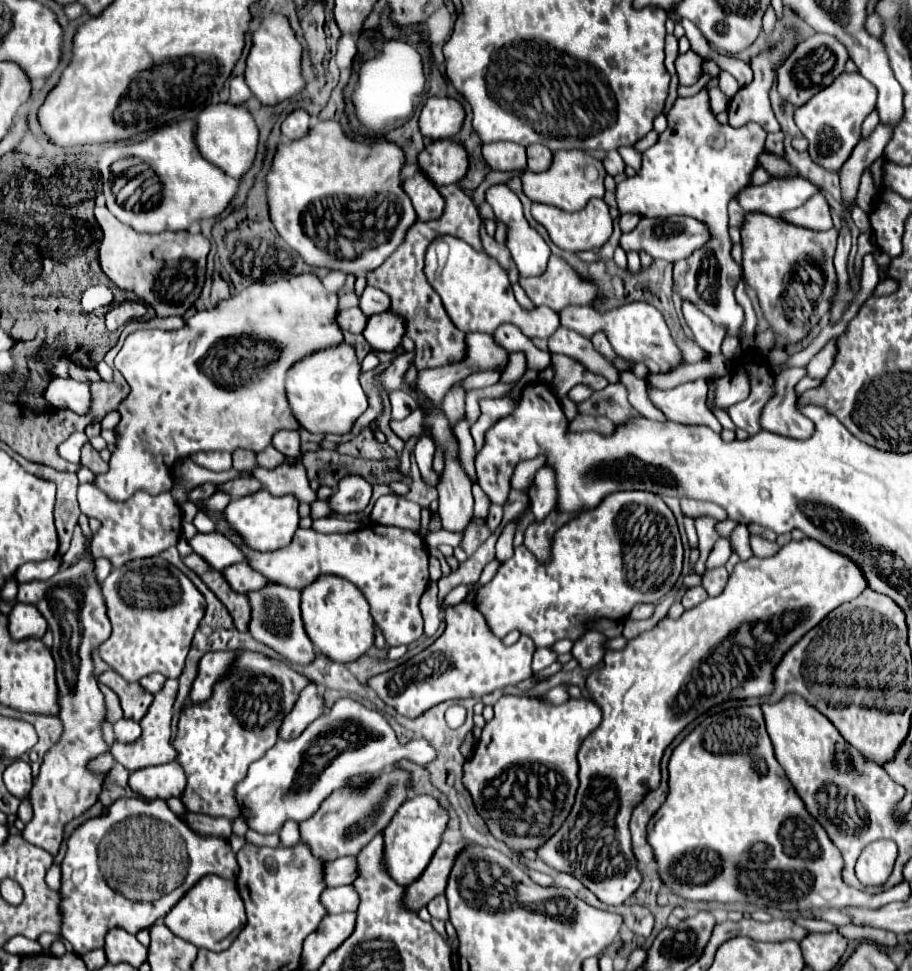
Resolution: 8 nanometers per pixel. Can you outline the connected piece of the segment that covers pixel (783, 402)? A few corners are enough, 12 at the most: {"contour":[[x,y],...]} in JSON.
{"contour":[[784,368],[762,428],[806,440],[814,424],[794,410],[794,386],[806,368]]}

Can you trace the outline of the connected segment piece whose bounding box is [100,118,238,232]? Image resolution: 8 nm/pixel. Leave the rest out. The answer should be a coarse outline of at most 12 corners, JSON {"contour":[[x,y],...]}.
{"contour":[[178,120],[100,160],[136,156],[160,176],[154,212],[114,216],[138,232],[190,232],[220,216],[238,182],[206,162],[196,122]]}

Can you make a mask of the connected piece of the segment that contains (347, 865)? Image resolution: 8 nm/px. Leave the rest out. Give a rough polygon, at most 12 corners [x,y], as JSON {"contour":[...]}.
{"contour":[[356,856],[336,858],[326,866],[330,888],[352,884]]}

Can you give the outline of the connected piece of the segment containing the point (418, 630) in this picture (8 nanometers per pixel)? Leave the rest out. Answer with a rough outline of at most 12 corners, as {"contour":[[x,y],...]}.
{"contour":[[368,524],[298,528],[274,552],[216,530],[272,582],[340,576],[366,596],[390,646],[422,636],[428,548],[420,532]]}

